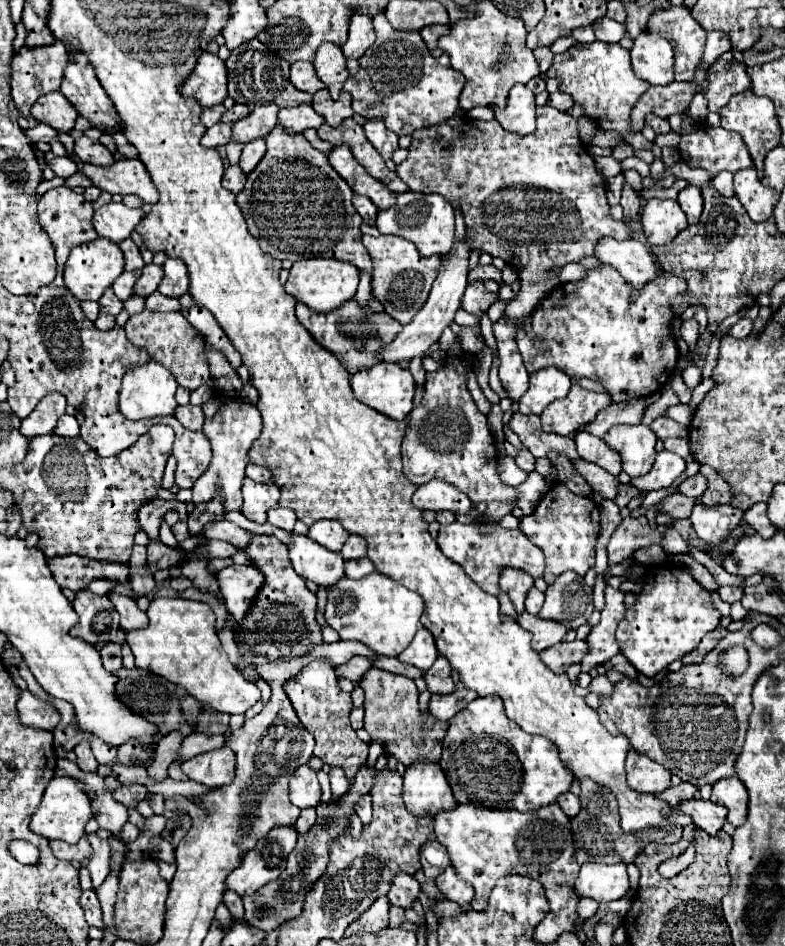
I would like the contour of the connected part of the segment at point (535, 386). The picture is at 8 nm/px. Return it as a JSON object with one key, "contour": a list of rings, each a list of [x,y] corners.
{"contour":[[[542,368],[536,374],[530,374],[530,388],[520,398],[522,414],[542,414],[542,410],[568,394],[572,380],[558,368]]]}

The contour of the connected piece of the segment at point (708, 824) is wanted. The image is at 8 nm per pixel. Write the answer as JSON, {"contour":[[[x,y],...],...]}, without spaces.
{"contour":[[[698,798],[686,800],[686,802],[682,802],[680,810],[686,816],[690,816],[692,822],[700,830],[708,832],[710,836],[714,836],[722,828],[722,824],[726,820],[726,808],[720,806],[720,804],[714,804],[710,800],[698,800]]]}

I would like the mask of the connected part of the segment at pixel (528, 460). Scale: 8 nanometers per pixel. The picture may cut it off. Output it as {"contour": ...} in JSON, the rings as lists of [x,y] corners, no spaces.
{"contour":[[[520,450],[518,458],[516,458],[516,464],[518,464],[524,472],[532,472],[532,470],[534,470],[534,462],[536,462],[536,458],[534,458],[528,450]]]}

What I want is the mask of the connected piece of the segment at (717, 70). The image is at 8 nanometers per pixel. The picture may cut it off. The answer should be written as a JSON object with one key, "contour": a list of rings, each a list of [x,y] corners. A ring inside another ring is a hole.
{"contour":[[[716,60],[710,70],[708,70],[708,110],[710,112],[718,112],[722,106],[726,106],[726,102],[742,92],[750,88],[750,76],[746,74],[746,64],[744,62],[724,62],[724,60]]]}

